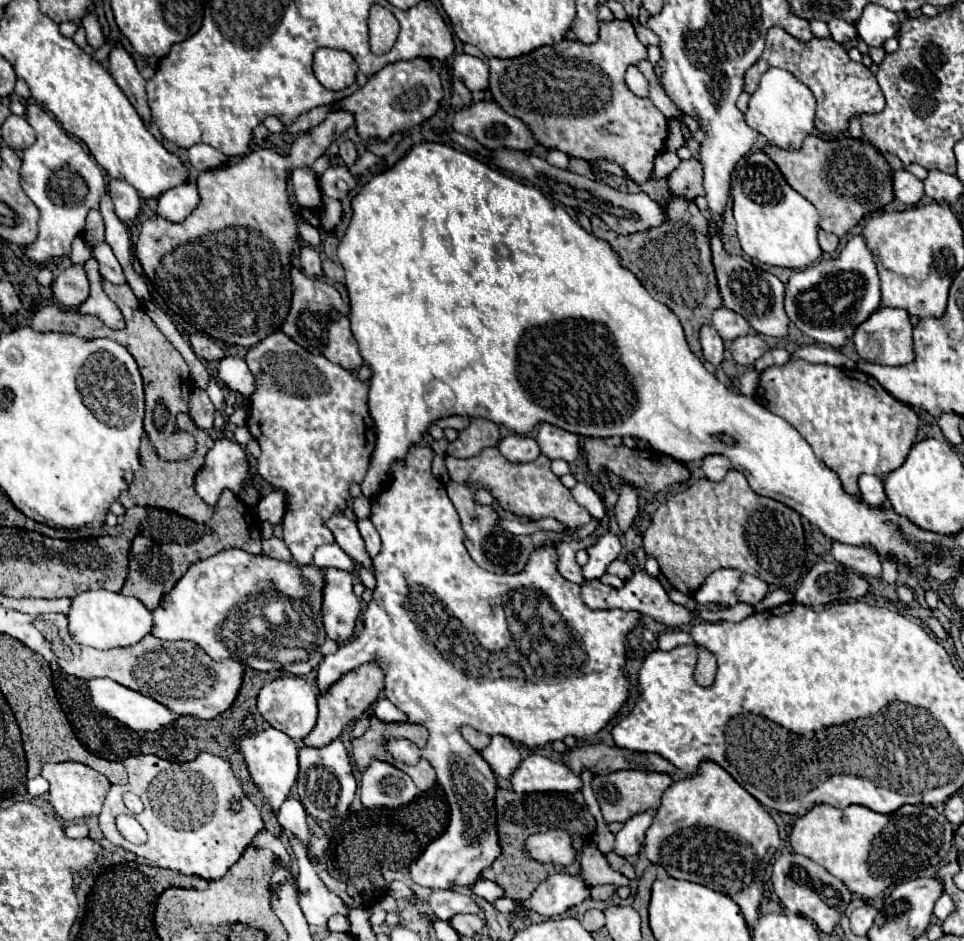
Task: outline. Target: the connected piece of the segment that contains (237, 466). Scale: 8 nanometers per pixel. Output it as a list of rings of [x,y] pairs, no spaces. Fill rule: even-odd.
[[[230,438],[216,440],[202,470],[196,474],[198,496],[202,496],[206,504],[214,506],[224,490],[240,494],[248,484],[262,494],[262,486],[252,478],[246,450]]]

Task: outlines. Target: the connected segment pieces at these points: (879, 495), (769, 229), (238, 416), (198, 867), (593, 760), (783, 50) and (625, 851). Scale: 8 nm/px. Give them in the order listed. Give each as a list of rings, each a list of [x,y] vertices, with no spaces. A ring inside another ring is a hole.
[[[862,474],[860,480],[860,492],[866,504],[870,506],[882,506],[886,500],[884,488],[882,488],[882,478],[880,476],[872,476],[872,474]]]
[[[752,152],[744,158],[742,166],[734,174],[732,182],[732,200],[734,200],[734,220],[736,220],[736,234],[740,240],[742,250],[764,264],[770,266],[782,266],[782,268],[804,268],[816,262],[816,258],[822,254],[816,234],[818,234],[818,212],[816,208],[800,196],[782,176],[778,166],[764,154],[764,152]]]
[[[245,400],[243,406],[240,406],[234,411],[234,413],[229,417],[230,422],[233,424],[243,424],[243,426],[246,425],[248,419],[248,407],[250,407],[248,402],[248,400]]]
[[[200,752],[196,760],[184,764],[168,762],[154,754],[138,754],[126,758],[124,766],[128,770],[128,784],[110,788],[98,816],[100,830],[114,846],[130,850],[158,868],[200,876],[204,880],[218,880],[232,864],[238,862],[252,836],[264,828],[260,810],[242,794],[240,782],[236,780],[230,764],[210,752]],[[124,792],[134,792],[144,802],[144,812],[132,814],[148,834],[148,842],[142,846],[124,840],[116,830],[116,816],[130,814],[122,802]],[[232,798],[240,798],[240,812],[232,812]]]
[[[594,744],[584,748],[574,748],[568,754],[562,756],[562,760],[580,774],[580,768],[588,766],[594,774],[608,774],[616,770],[648,770],[648,772],[660,772],[660,774],[678,774],[678,768],[670,764],[660,754],[644,754],[644,752],[632,752],[622,748],[610,748],[606,744]]]
[[[772,26],[766,36],[766,46],[762,56],[750,66],[744,74],[744,90],[754,92],[758,88],[758,82],[762,74],[768,68],[782,68],[788,70],[794,78],[804,82],[812,94],[816,96],[818,110],[816,110],[816,130],[820,134],[840,134],[848,130],[848,124],[854,116],[862,114],[878,114],[884,110],[884,94],[876,82],[876,76],[858,62],[852,62],[846,50],[836,44],[832,38],[814,38],[810,42],[802,42],[780,26]]]
[[[640,812],[632,816],[628,822],[624,822],[624,828],[616,834],[616,854],[620,856],[632,856],[638,854],[644,842],[644,834],[652,824],[652,812]]]

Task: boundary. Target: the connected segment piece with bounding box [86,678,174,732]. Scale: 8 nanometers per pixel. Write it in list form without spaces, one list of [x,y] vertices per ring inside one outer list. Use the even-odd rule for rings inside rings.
[[[92,678],[92,680],[86,682],[86,686],[88,686],[92,702],[94,702],[94,706],[100,714],[106,714],[106,716],[110,716],[118,722],[124,722],[128,728],[132,728],[136,732],[138,730],[146,730],[146,732],[148,730],[158,730],[158,728],[174,722],[174,716],[166,706],[162,706],[160,702],[156,702],[148,696],[142,696],[140,692],[134,692],[134,690],[114,682],[110,678]]]

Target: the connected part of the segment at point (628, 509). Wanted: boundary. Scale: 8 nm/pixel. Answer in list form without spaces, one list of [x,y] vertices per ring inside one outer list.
[[[622,482],[620,496],[618,496],[618,502],[614,506],[614,516],[616,516],[616,522],[618,522],[618,526],[620,526],[622,532],[626,532],[630,528],[630,524],[634,522],[634,518],[638,516],[638,512],[640,512],[638,490],[632,484]]]

